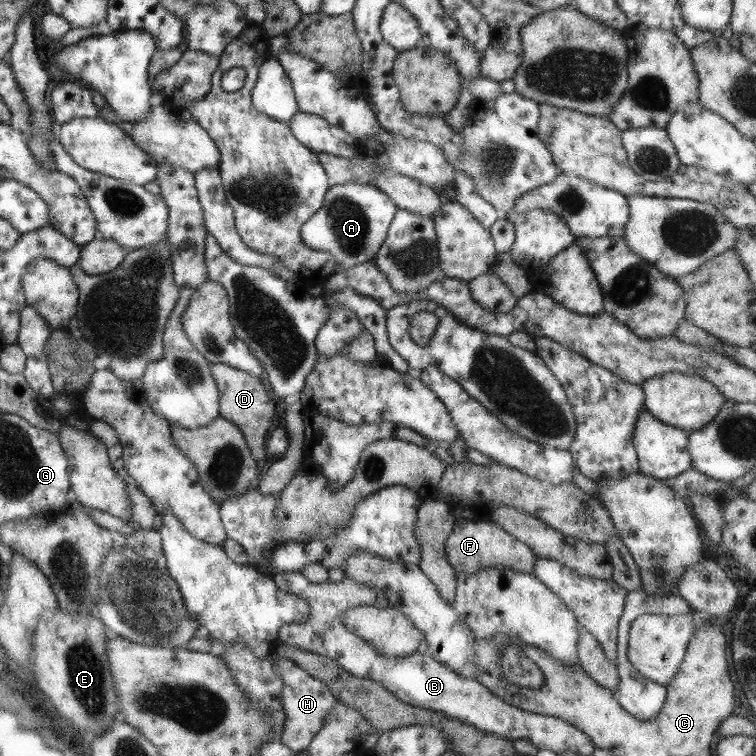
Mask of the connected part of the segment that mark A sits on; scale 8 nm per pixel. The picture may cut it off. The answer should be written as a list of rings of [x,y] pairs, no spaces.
[[[368,182],[337,184],[325,194],[320,210],[302,226],[302,242],[310,250],[332,256],[339,269],[348,270],[375,259],[398,209],[387,194]]]

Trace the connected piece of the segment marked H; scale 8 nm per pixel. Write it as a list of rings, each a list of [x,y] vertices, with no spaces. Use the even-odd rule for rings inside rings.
[[[276,654],[273,667],[283,684],[282,707],[284,707],[284,715],[286,715],[284,734],[282,734],[280,742],[296,754],[307,751],[312,738],[322,730],[328,712],[336,706],[337,702],[332,691],[323,682],[312,678],[290,659],[282,658]]]

